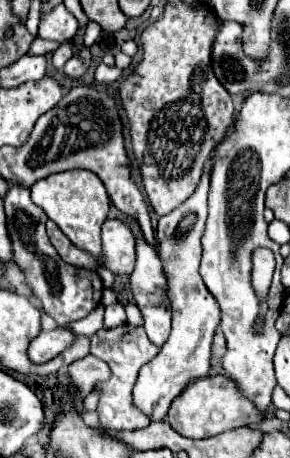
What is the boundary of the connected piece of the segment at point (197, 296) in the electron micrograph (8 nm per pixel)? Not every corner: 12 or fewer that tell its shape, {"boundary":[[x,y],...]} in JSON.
{"boundary":[[206,164],[188,202],[162,216],[156,248],[172,334],[142,366],[134,406],[164,422],[208,376],[220,324],[198,272],[208,214]]}

